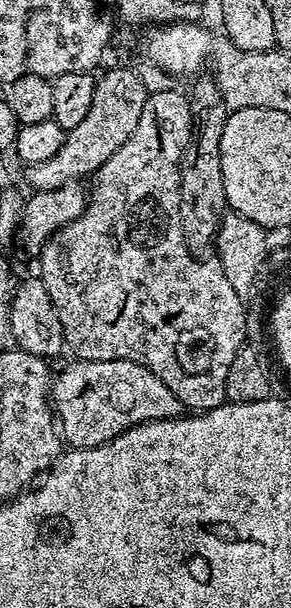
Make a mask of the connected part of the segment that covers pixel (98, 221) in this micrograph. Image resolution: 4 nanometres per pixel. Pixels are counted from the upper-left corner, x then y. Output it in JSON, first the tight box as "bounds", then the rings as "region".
{"bounds":[37,88,247,411],"region":[[[178,88],[155,89],[148,92],[145,107],[141,110],[141,120],[137,128],[121,148],[113,151],[109,159],[105,159],[102,167],[90,178],[89,196],[83,214],[73,223],[61,227],[49,240],[44,243],[43,249],[37,255],[39,269],[37,276],[45,283],[45,291],[49,291],[49,299],[53,299],[53,307],[57,307],[57,319],[61,319],[63,344],[68,350],[75,352],[74,356],[81,361],[112,361],[125,359],[138,365],[144,365],[177,399],[191,411],[206,411],[215,409],[227,401],[225,391],[225,378],[229,376],[229,363],[233,363],[233,355],[244,348],[247,337],[247,309],[245,301],[240,298],[229,280],[226,279],[218,260],[201,261],[196,254],[188,249],[183,238],[182,225],[179,222],[179,163],[183,157],[184,149],[191,139],[190,103],[186,92],[178,93]]]}

